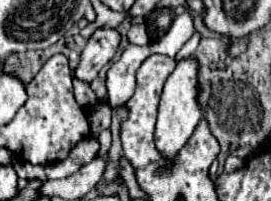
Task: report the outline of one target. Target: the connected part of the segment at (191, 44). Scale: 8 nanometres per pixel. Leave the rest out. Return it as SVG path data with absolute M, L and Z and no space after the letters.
M194 34L194 36L192 36L192 38L190 38L182 48L180 48L180 52L176 54L176 58L174 58L174 60L178 62L178 60L186 60L188 56L192 56L192 54L194 54L194 50L196 50L196 46L198 46L198 42L200 42L200 36L198 36L198 34Z

